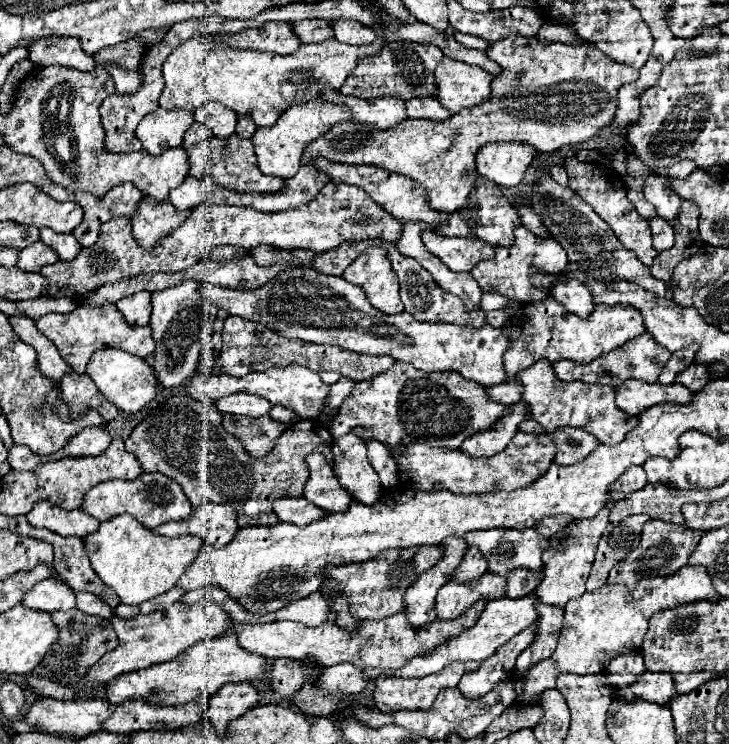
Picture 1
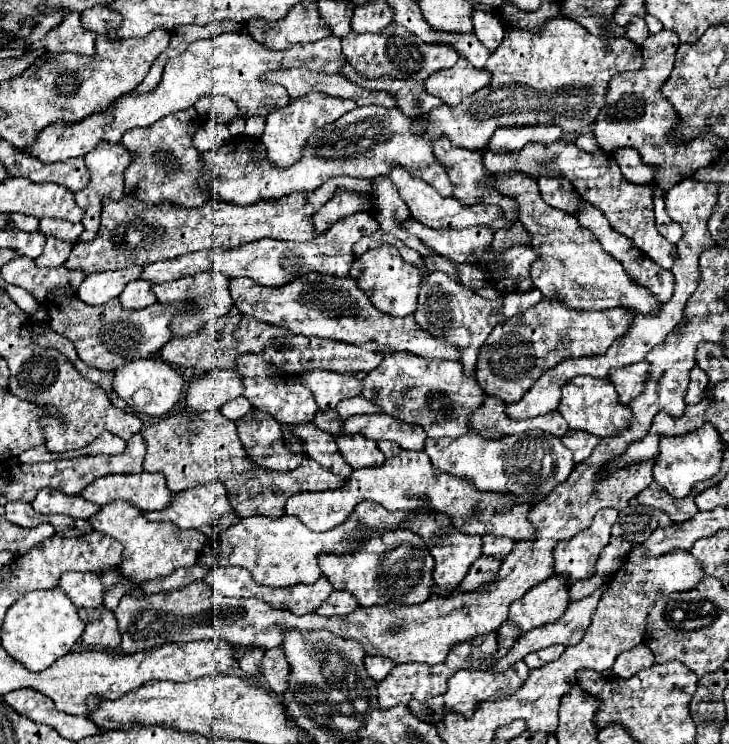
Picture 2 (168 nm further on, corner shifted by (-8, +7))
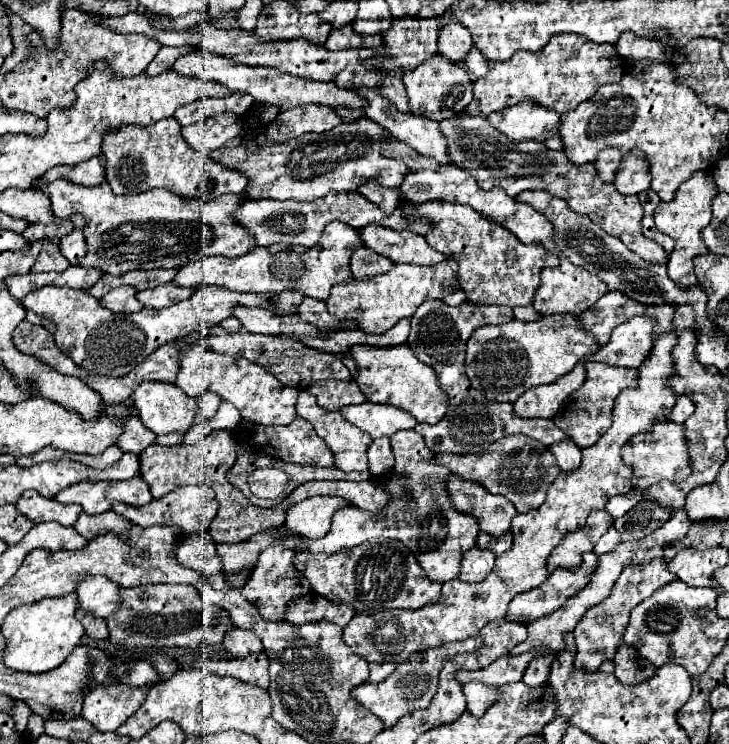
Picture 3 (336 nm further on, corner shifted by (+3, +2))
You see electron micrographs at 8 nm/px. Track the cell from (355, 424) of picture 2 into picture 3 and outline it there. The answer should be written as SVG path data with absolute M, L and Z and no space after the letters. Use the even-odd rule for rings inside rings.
M404 430L396 432L396 436L390 438L392 442L392 452L396 456L396 474L404 476L404 490L406 498L394 498L388 510L380 516L366 514L360 508L342 508L334 514L332 518L332 528L330 532L320 538L320 540L304 540L302 536L292 538L290 534L282 532L286 536L284 546L292 550L306 550L306 552L336 552L336 550L346 550L358 544L364 544L372 538L386 536L400 540L406 548L410 548L416 558L420 560L420 566L428 572L430 580L454 580L460 574L460 560L464 552L472 550L476 546L478 538L478 520L470 514L464 514L454 508L450 502L450 494L446 490L446 480L450 478L450 470L442 464L434 462L434 454L428 450L424 438L414 432L414 430Z

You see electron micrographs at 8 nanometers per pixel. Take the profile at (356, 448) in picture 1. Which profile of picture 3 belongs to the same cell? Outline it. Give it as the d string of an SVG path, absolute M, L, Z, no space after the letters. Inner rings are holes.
M302 390L298 394L298 400L296 400L296 414L300 418L303 418L310 422L316 430L316 434L326 442L326 446L330 448L330 452L334 454L334 466L344 470L344 472L352 472L352 470L366 470L368 468L368 460L366 460L366 450L368 446L372 444L372 438L362 432L360 428L356 428L354 424L350 424L348 420L342 418L340 412L332 412L332 410L326 410L322 406L316 404L316 398L308 392L308 390Z

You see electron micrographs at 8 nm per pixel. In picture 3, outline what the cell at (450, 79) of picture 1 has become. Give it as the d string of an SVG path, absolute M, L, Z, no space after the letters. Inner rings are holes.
M432 56L432 60L426 60L416 68L416 72L408 72L402 76L402 82L408 92L410 100L410 112L416 116L426 116L430 120L444 120L460 114L470 102L472 102L472 80L470 74L450 60L444 60L444 56Z

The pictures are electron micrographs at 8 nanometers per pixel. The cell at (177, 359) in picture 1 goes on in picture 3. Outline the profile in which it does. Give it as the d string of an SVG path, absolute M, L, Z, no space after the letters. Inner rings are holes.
M168 282L168 284L156 286L152 290L136 292L136 298L142 302L144 307L162 309L169 307L170 304L176 304L176 302L182 302L182 300L190 298L192 292L194 292L192 288L182 288L182 286L176 286L176 284Z

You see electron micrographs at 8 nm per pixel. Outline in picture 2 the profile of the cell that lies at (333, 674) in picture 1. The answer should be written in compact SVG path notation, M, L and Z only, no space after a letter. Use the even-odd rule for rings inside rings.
M365 657L363 663L365 663L365 669L373 681L383 681L393 667L391 659L383 659L383 657Z

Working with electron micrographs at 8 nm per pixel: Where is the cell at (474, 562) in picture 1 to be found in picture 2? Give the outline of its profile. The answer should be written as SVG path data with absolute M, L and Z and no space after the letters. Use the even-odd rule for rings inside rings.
M483 535L483 555L495 557L495 559L505 559L507 553L513 549L515 543L511 539L495 537L495 535Z

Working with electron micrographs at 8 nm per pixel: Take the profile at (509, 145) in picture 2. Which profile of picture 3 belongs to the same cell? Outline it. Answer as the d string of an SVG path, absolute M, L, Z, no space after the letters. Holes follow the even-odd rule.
M524 100L512 108L494 112L488 120L512 140L532 140L552 132L558 126L560 116L532 100Z

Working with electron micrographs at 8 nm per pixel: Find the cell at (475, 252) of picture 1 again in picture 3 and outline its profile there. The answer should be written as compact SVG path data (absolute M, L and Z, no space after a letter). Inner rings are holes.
M368 224L358 230L360 240L372 252L390 258L394 264L418 264L432 266L450 256L436 252L428 246L426 238L406 230L392 230L380 224Z

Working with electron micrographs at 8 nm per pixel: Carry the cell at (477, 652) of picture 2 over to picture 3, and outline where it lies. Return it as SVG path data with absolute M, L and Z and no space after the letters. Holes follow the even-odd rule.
M470 636L466 640L460 642L452 642L452 644L442 644L438 648L426 648L424 652L416 652L414 656L410 656L408 660L400 662L396 666L396 670L380 684L360 684L352 690L352 698L362 704L364 708L368 708L374 716L378 716L384 724L384 728L392 728L396 724L398 718L402 718L404 714L418 710L418 708L428 708L430 700L436 694L438 688L438 672L442 668L442 664L450 658L454 658L460 652L476 652L482 644L480 636Z

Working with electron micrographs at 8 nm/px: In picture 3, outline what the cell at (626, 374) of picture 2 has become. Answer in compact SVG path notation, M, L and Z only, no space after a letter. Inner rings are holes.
M584 362L586 368L586 380L584 384L570 394L570 398L564 400L564 404L560 406L554 422L560 430L568 432L572 436L572 440L580 446L592 446L596 444L596 440L612 426L612 408L614 408L614 400L616 396L624 390L624 388L636 388L638 386L638 370L634 368L622 368L622 366L608 366L602 362Z

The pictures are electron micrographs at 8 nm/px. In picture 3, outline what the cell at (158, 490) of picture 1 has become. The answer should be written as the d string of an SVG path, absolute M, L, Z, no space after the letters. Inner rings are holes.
M136 476L124 482L92 482L84 480L66 486L54 496L60 504L80 504L86 514L102 514L110 510L112 502L128 502L132 506L142 506L152 500L148 484Z

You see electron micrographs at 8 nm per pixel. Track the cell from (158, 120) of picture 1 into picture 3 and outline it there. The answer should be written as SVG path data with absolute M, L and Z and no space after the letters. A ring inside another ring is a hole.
M164 118L152 126L124 124L122 128L110 130L102 144L102 154L106 156L106 180L118 196L166 188L184 198L208 198L244 194L248 186L248 178L242 172L230 170L190 148L180 136L180 124L174 118Z

